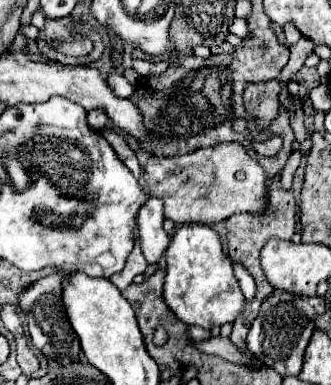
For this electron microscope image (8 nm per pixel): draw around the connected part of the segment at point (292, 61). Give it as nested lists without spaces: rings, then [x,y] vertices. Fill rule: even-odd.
[[[301,37],[293,47],[289,47],[291,49],[291,57],[289,57],[289,63],[287,63],[287,67],[281,71],[281,75],[279,75],[279,85],[281,87],[287,87],[289,85],[289,81],[291,81],[291,77],[303,67],[303,63],[305,63],[305,59],[313,53],[313,43],[309,41],[309,39],[305,39],[305,37]]]

